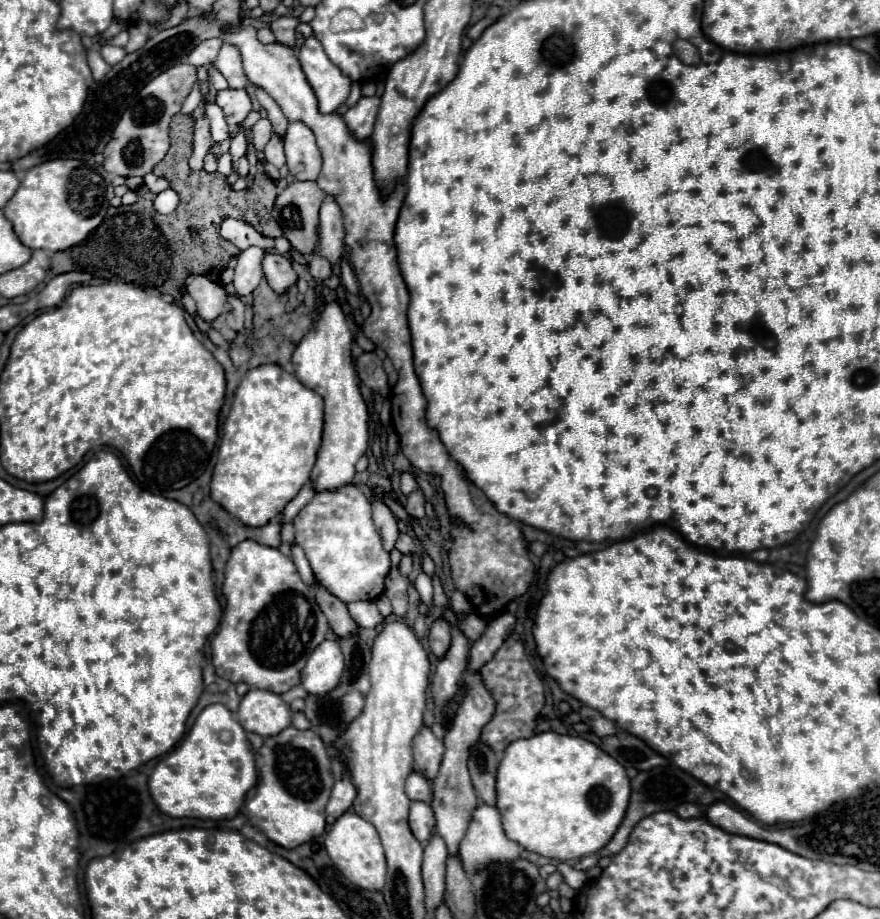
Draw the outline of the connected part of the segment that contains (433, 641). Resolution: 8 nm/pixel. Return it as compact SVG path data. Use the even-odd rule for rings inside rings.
M437 618L429 630L429 646L437 658L443 658L451 646L451 624L445 618Z

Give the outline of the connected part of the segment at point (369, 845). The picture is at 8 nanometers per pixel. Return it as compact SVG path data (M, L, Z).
M353 810L341 814L335 820L335 824L324 835L323 847L331 858L331 862L335 864L335 868L349 882L353 882L355 886L359 886L363 890L371 890L371 892L383 888L387 864L385 864L385 854L383 854L379 834L367 820L357 816Z

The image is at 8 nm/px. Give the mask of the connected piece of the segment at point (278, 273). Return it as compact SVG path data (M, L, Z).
M267 252L263 258L263 272L275 294L285 294L297 282L297 272L293 270L291 260L281 254Z

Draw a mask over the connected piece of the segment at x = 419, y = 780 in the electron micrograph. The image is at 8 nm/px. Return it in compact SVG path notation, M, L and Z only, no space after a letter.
M413 772L407 778L405 792L411 800L423 800L423 802L431 800L431 784L429 784L429 780L425 780L425 776L421 776L417 772Z

